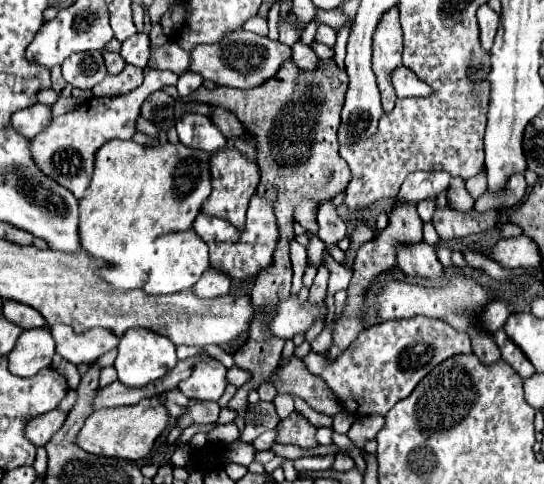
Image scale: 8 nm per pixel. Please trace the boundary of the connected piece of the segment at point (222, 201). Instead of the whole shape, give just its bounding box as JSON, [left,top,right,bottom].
[201,147,259,229]

